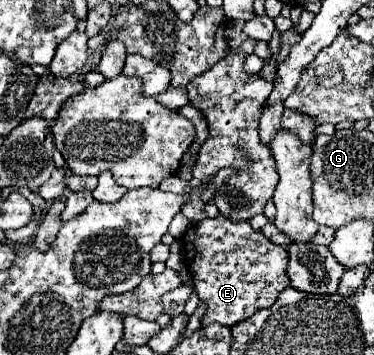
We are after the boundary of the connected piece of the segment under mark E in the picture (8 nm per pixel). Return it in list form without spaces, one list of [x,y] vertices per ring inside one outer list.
[[[219,215],[215,219],[203,219],[187,229],[181,239],[185,253],[185,267],[189,267],[195,291],[207,305],[201,325],[211,323],[233,327],[239,321],[249,319],[259,309],[271,307],[279,293],[289,285],[285,273],[287,247],[269,243],[261,231],[255,231],[247,221],[233,223]]]

